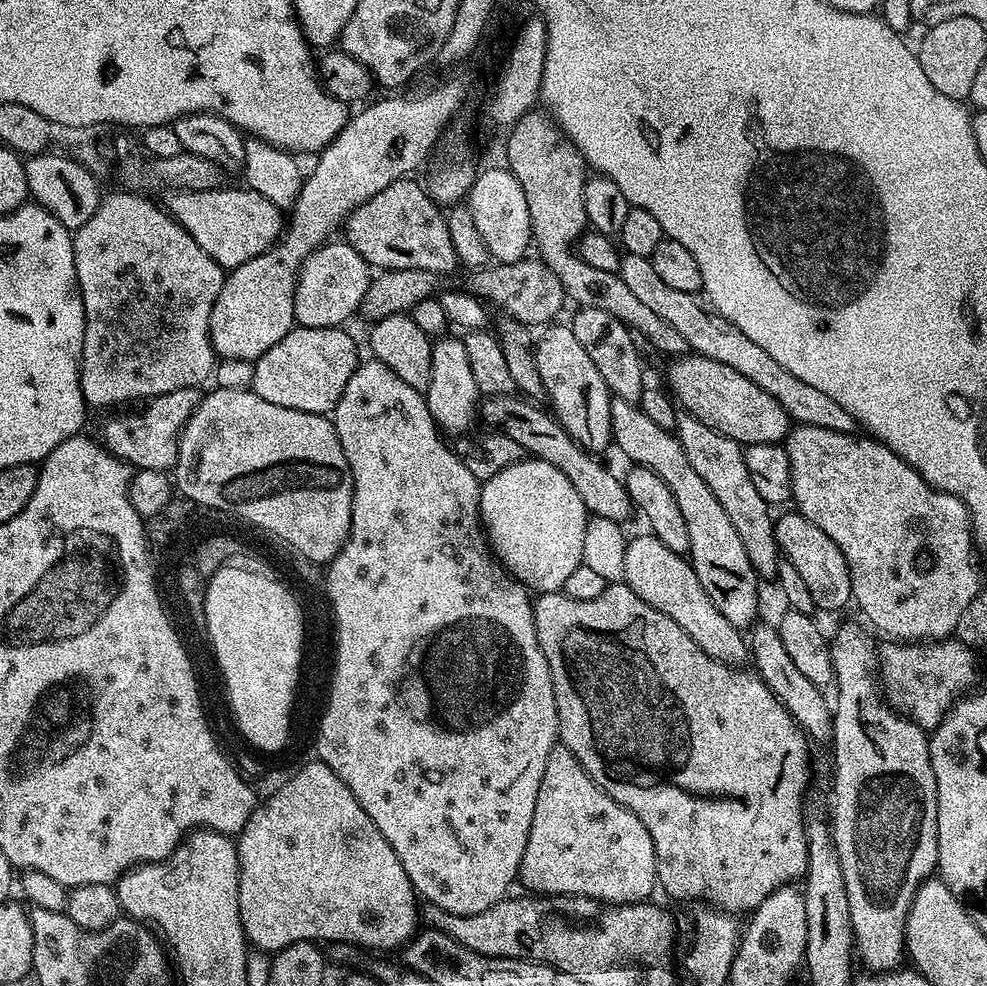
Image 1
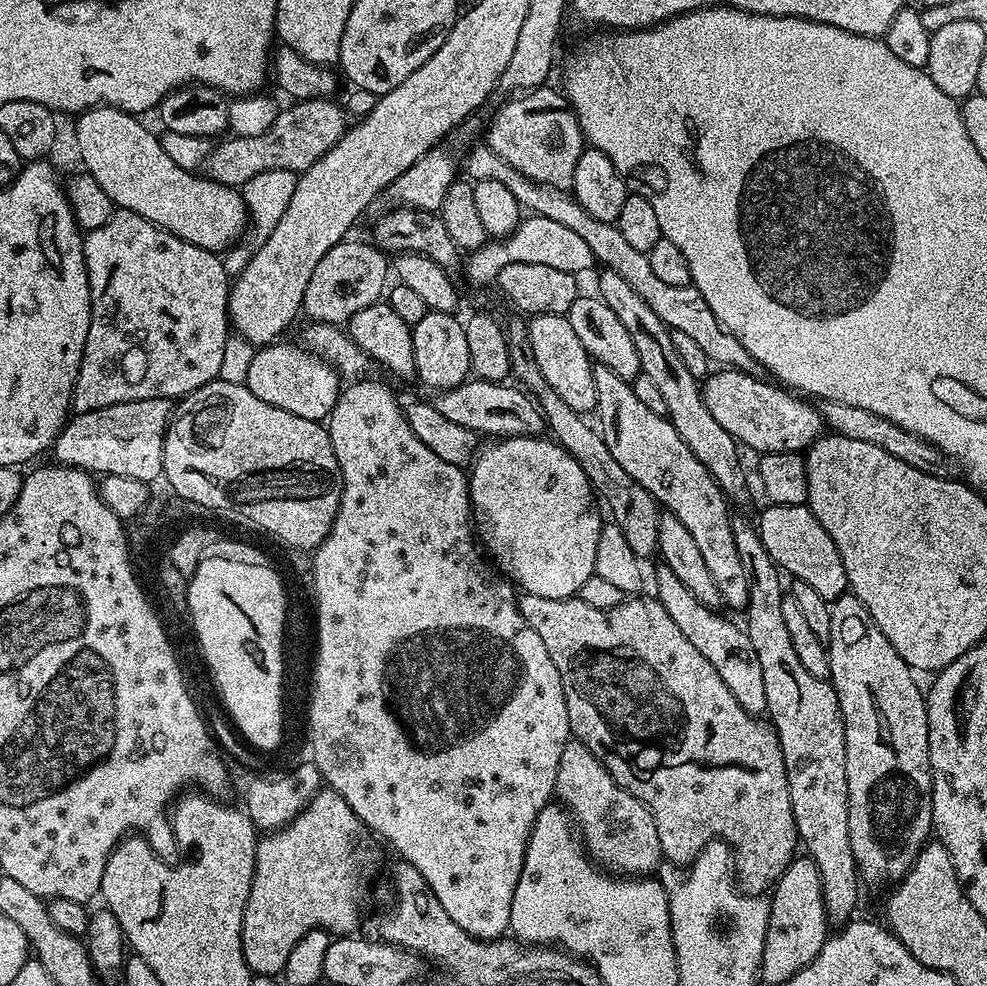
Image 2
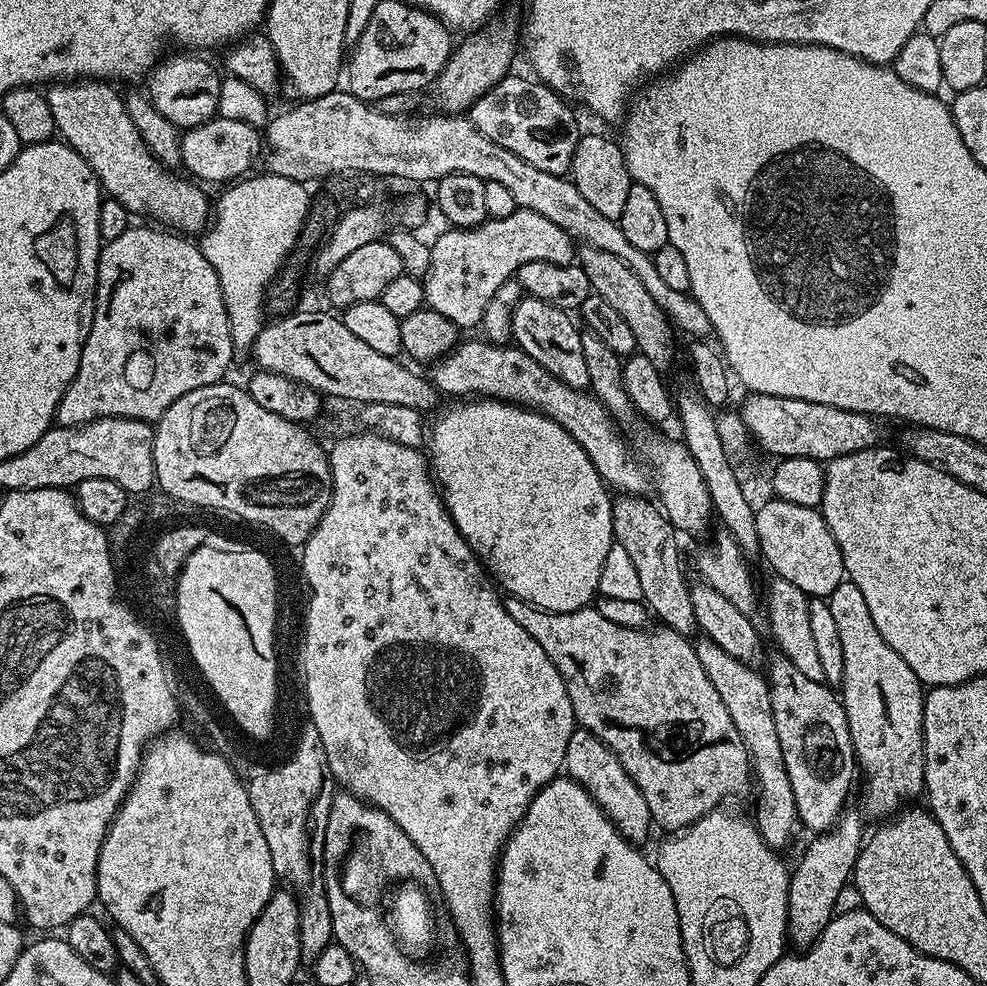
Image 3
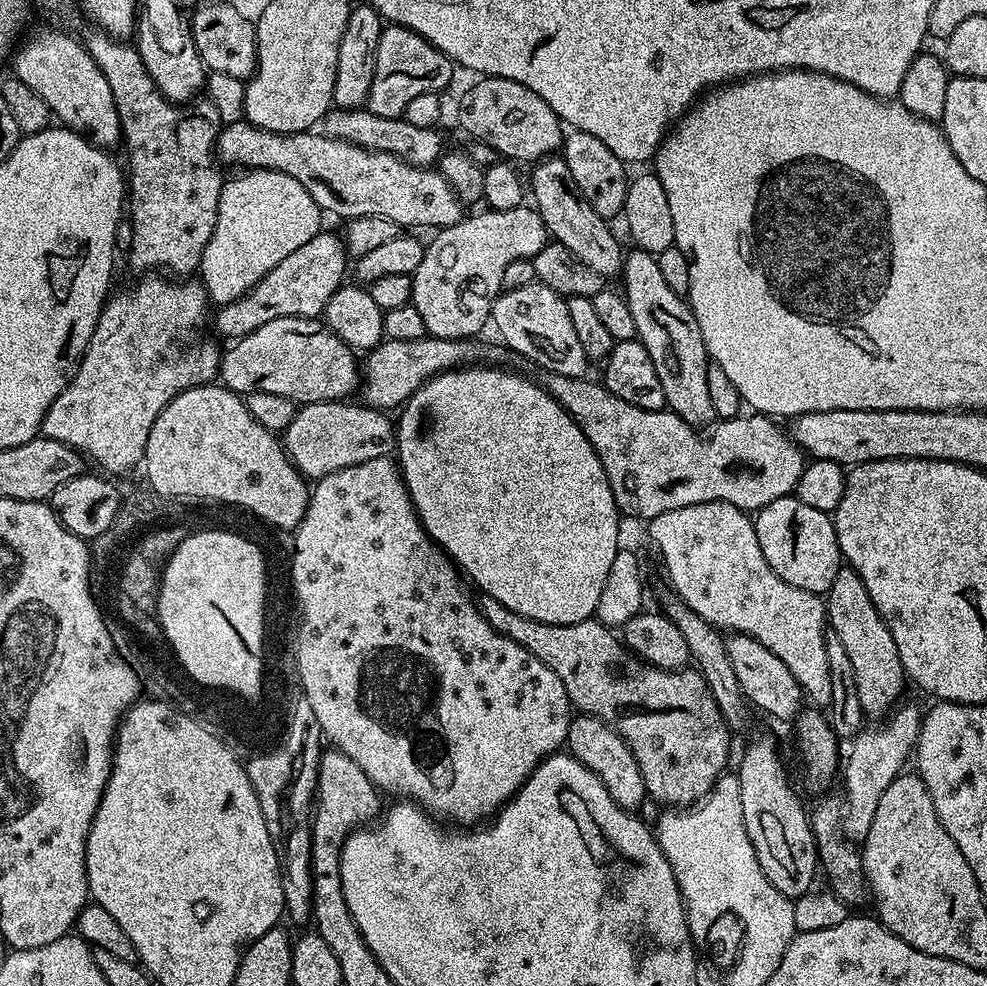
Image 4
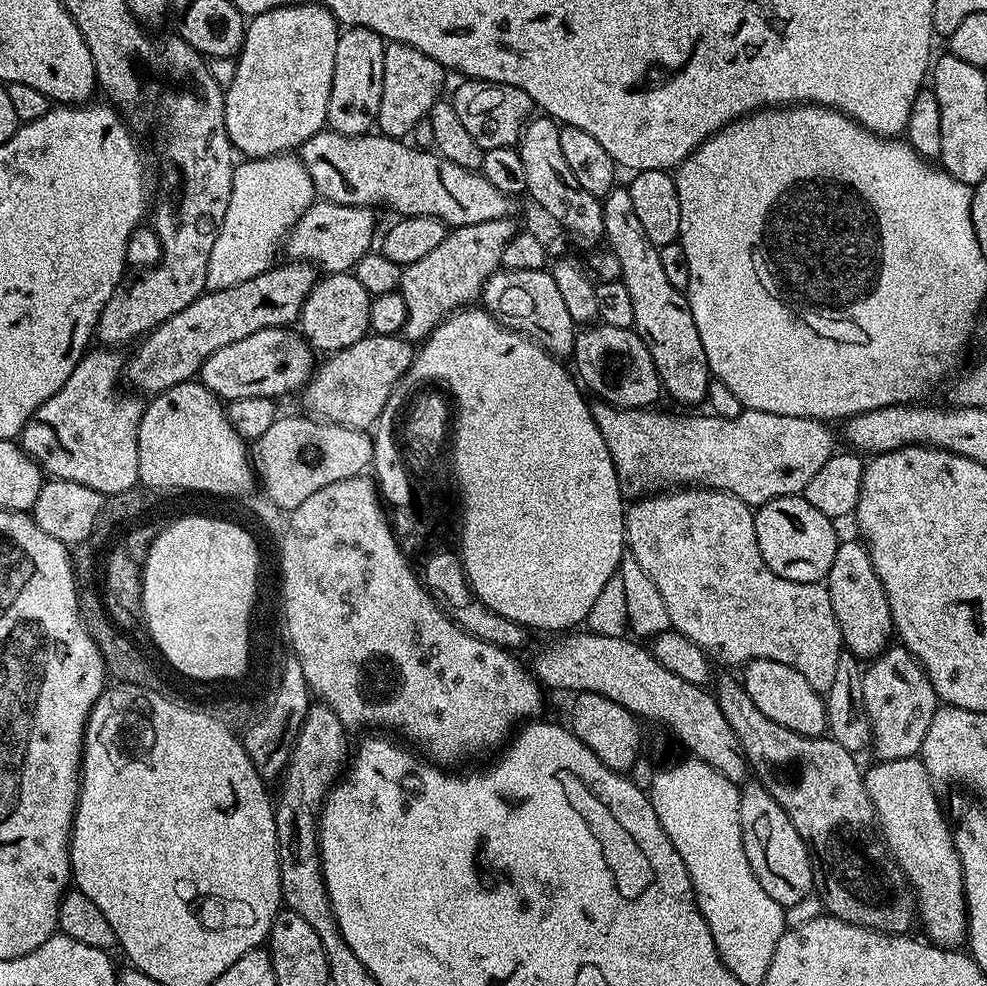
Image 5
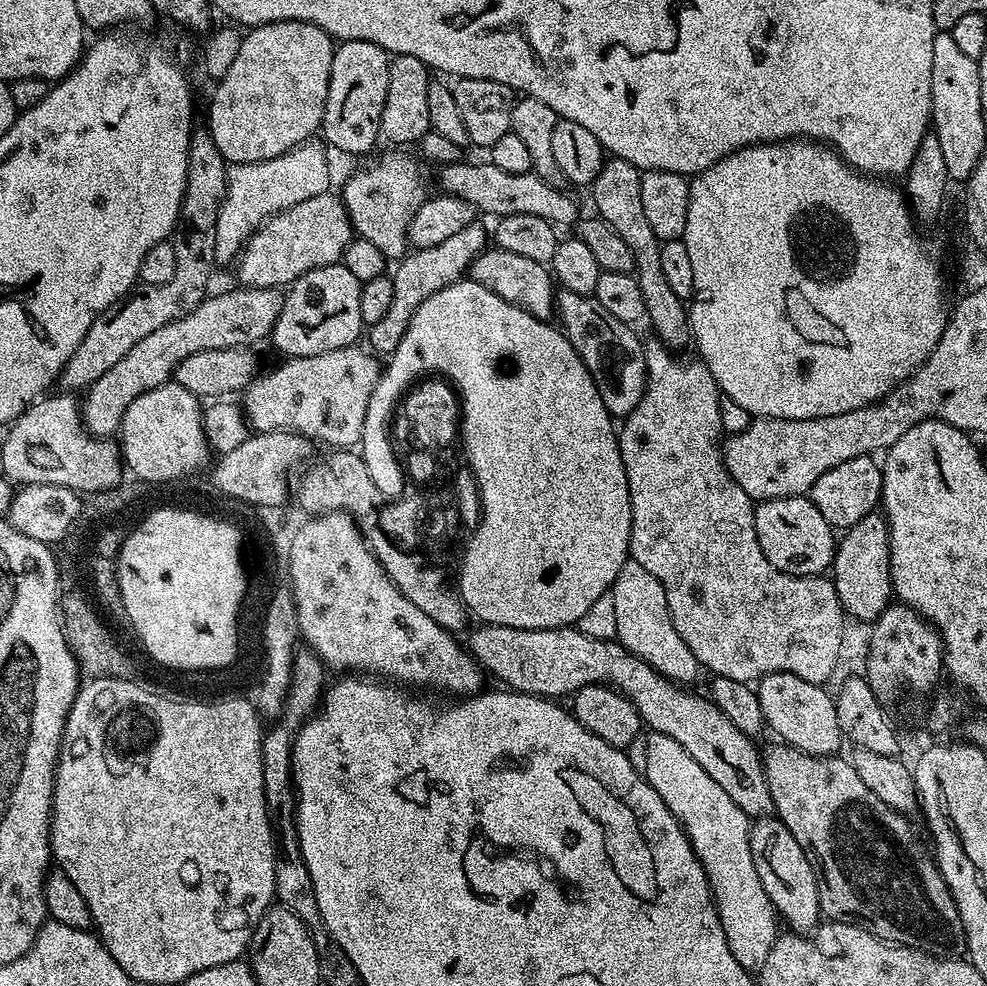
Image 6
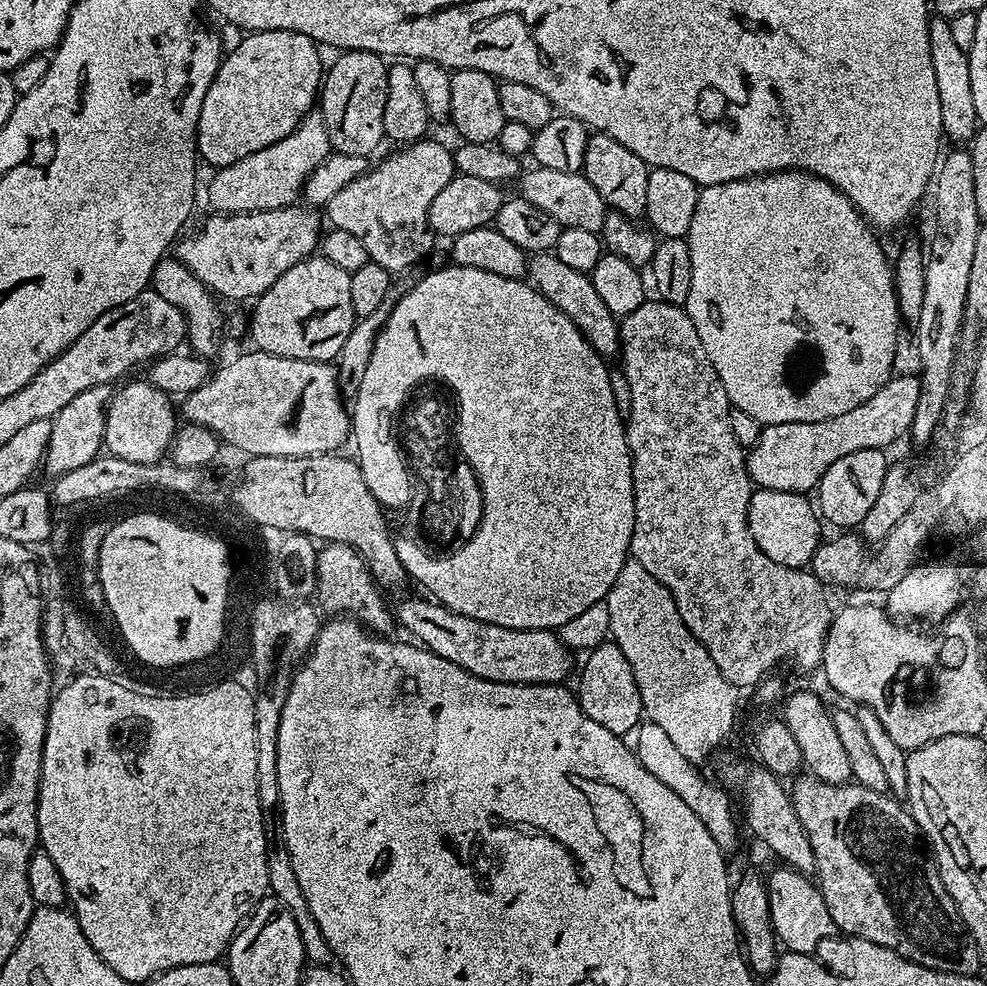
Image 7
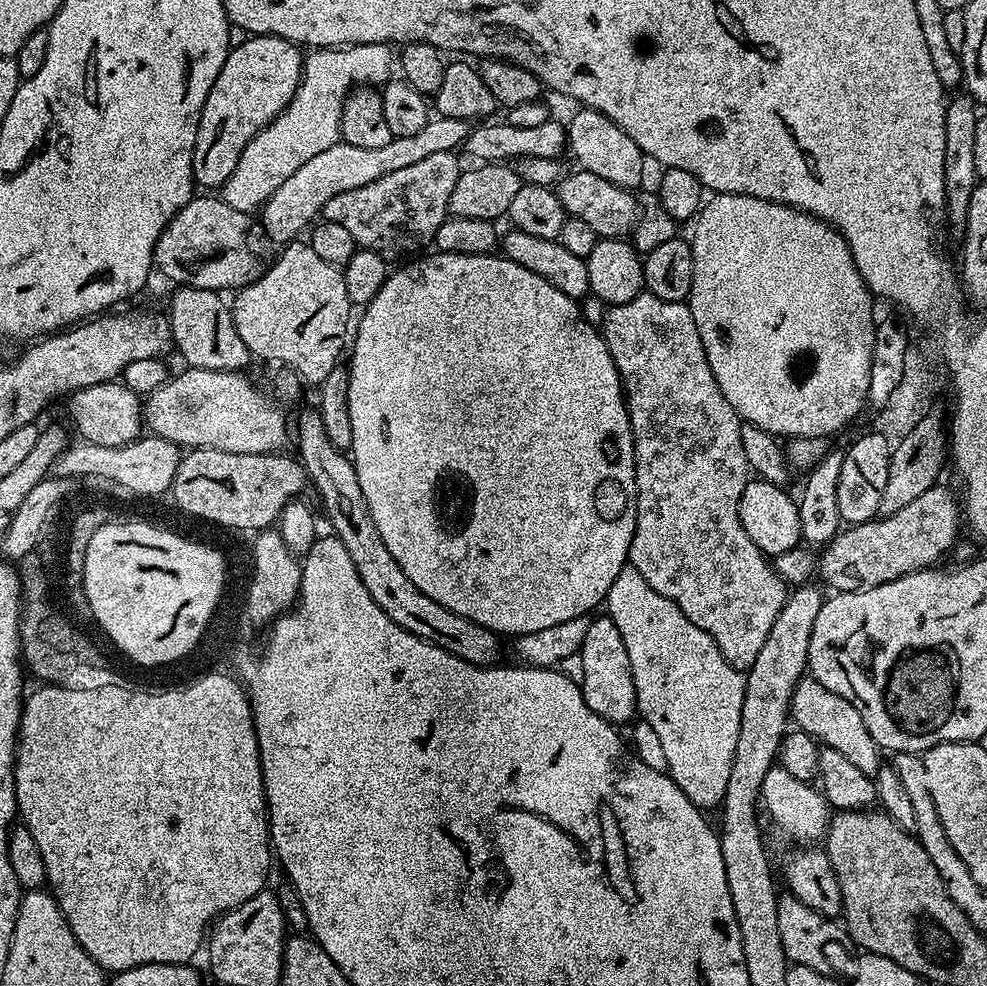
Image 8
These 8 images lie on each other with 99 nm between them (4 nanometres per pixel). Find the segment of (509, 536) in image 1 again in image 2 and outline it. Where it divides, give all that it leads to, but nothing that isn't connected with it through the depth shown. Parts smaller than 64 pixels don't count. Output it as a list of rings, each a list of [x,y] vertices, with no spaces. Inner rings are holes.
[[[509,436],[489,443],[492,445],[485,452],[483,449],[471,465],[468,493],[472,499],[475,531],[486,552],[488,547],[487,555],[494,561],[495,567],[521,593],[567,600],[575,597],[582,582],[595,573],[594,554],[598,554],[602,519],[596,509],[598,500],[593,486],[582,466],[578,466],[576,459],[555,439],[544,439],[540,436]]]

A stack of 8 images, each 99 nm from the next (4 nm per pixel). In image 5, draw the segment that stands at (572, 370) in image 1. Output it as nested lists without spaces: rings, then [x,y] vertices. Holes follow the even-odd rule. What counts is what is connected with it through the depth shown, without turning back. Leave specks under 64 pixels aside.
[[[544,268],[513,272],[497,270],[484,284],[482,304],[505,328],[522,333],[550,355],[557,358],[571,357],[578,325],[570,318],[570,310],[566,310],[562,293],[558,291],[558,286],[554,286],[551,271]]]

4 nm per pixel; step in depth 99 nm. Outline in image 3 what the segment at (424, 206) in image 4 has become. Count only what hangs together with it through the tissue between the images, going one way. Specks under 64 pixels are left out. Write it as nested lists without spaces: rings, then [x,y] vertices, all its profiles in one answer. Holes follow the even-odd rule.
[[[219,115],[207,120],[205,124],[187,129],[180,138],[180,164],[188,170],[187,175],[197,181],[209,180],[219,186],[241,179],[259,152],[261,155],[262,136],[257,128],[245,121],[235,121]]]

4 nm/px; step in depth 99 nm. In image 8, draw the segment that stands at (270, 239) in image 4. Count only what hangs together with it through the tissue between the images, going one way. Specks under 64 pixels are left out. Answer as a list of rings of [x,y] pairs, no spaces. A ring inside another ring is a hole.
[[[353,44],[342,48],[317,48],[304,58],[300,85],[287,106],[272,123],[242,150],[234,174],[225,182],[222,198],[230,206],[259,210],[264,203],[309,158],[341,143],[340,123],[349,93],[357,86],[383,86],[394,72],[394,52],[387,44]]]

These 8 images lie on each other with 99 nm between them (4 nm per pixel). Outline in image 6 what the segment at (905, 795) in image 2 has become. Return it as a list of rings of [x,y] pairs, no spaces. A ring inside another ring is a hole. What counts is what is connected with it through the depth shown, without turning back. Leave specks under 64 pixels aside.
[[[879,511],[866,514],[839,537],[836,556],[830,569],[832,585],[838,590],[840,605],[849,617],[875,622],[893,603],[892,575],[890,574],[890,538],[888,522]]]

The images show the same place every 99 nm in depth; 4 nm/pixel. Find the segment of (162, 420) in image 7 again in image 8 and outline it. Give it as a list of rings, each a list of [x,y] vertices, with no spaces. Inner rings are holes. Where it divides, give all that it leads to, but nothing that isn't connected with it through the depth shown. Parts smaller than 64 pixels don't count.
[[[109,382],[106,384],[99,384],[98,386],[90,386],[89,388],[83,388],[82,390],[78,390],[77,392],[73,392],[71,396],[67,397],[66,405],[68,404],[68,416],[72,419],[71,427],[74,429],[76,427],[76,432],[81,441],[97,444],[98,446],[108,446],[108,447],[122,447],[127,444],[134,443],[142,436],[142,429],[145,427],[146,421],[144,419],[144,410],[142,407],[141,397],[137,396],[134,390],[130,390],[128,387],[124,385],[123,382]]]

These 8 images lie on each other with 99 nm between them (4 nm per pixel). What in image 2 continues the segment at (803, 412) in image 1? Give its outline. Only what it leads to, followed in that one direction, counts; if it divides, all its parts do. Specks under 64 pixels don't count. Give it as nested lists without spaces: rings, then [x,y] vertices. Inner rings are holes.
[[[480,142],[477,148],[469,150],[468,172],[472,175],[473,181],[502,182],[502,186],[506,186],[510,190],[510,194],[514,194],[521,209],[527,210],[531,215],[551,218],[562,226],[570,226],[570,230],[574,230],[574,234],[579,234],[590,245],[590,250],[594,250],[597,261],[604,268],[614,270],[616,274],[626,278],[626,282],[630,282],[632,289],[646,301],[646,306],[650,306],[650,310],[654,310],[654,314],[658,314],[658,318],[662,318],[664,325],[669,330],[682,330],[706,353],[706,358],[713,365],[737,372],[755,373],[757,371],[758,365],[755,358],[748,353],[746,346],[742,346],[742,342],[738,342],[736,335],[720,323],[714,310],[710,310],[706,298],[702,298],[702,294],[697,288],[692,284],[666,286],[666,282],[661,282],[654,275],[646,252],[634,250],[634,246],[630,246],[626,242],[622,230],[618,230],[615,224],[598,222],[598,218],[586,214],[586,210],[582,210],[580,203],[569,191],[539,184],[526,178],[526,174],[518,174],[518,170],[514,170],[514,166],[502,162],[502,158],[498,158],[498,154],[494,154],[494,150],[490,150],[487,143],[484,142]],[[825,400],[822,404],[822,415],[829,433],[855,438],[858,442],[870,442],[874,446],[882,446],[882,450],[886,450],[886,454],[906,462],[906,466],[914,466],[914,470],[922,470],[922,474],[945,478],[953,475],[953,465],[944,452],[938,450],[938,446],[926,442],[921,436],[910,434],[908,430],[902,430],[902,426],[890,422],[890,418],[882,418],[882,414],[862,410],[862,406],[846,406],[846,402]]]

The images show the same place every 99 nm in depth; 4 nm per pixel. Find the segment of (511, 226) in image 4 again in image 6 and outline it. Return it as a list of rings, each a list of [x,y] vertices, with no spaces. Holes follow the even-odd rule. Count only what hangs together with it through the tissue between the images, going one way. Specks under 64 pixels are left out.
[[[473,222],[470,226],[466,226],[466,230],[458,230],[458,234],[446,238],[446,242],[438,242],[438,246],[409,251],[395,265],[396,272],[391,273],[394,282],[394,299],[390,302],[390,310],[386,310],[386,318],[382,318],[382,322],[373,324],[367,329],[366,340],[368,336],[369,344],[367,347],[376,354],[381,354],[380,352],[391,354],[406,334],[410,318],[414,318],[414,310],[418,310],[418,306],[422,306],[422,302],[426,302],[430,294],[436,294],[438,290],[461,279],[472,265],[474,257],[484,251],[489,240],[489,233],[488,236],[484,233],[480,222]]]

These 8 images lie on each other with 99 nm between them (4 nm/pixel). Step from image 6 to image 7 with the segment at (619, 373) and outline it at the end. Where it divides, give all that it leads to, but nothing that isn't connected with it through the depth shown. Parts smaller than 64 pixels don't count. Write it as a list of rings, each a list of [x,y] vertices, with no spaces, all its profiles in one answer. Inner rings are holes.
[[[550,251],[528,256],[526,276],[532,287],[538,289],[551,304],[558,306],[558,310],[562,310],[562,314],[566,314],[574,326],[578,326],[586,342],[594,346],[599,356],[611,358],[615,352],[617,355],[621,351],[620,320],[613,312],[606,310],[606,302],[602,302],[598,290],[594,290],[594,282],[589,273],[571,269],[566,266],[566,262],[562,262],[562,258],[556,256],[555,251]]]

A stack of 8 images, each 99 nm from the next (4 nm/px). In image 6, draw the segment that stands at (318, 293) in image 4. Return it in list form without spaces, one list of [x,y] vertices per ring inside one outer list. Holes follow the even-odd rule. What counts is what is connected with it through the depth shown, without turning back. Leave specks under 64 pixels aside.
[[[235,286],[229,292],[209,295],[197,308],[180,315],[177,320],[166,322],[166,326],[154,330],[147,338],[142,338],[138,346],[133,346],[115,366],[110,366],[102,378],[98,378],[82,396],[82,415],[84,426],[89,433],[101,438],[112,438],[120,431],[120,423],[126,414],[126,406],[138,398],[138,394],[146,394],[146,390],[154,390],[158,386],[169,383],[173,379],[176,367],[190,354],[198,354],[202,350],[222,350],[223,348],[246,348],[255,345],[255,340],[271,337],[274,322],[278,322],[278,314],[282,314],[284,292],[278,288],[245,288]]]

